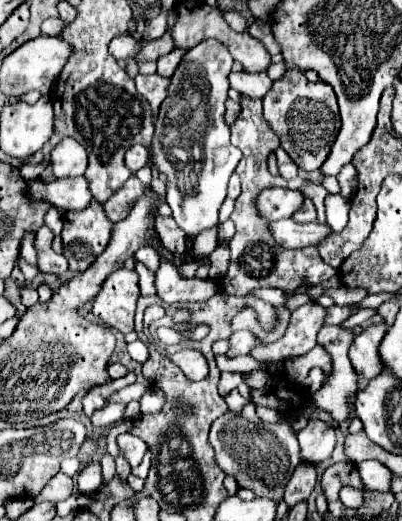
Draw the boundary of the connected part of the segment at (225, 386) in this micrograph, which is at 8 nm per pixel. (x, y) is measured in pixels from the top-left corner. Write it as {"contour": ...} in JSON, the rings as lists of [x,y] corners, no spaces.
{"contour":[[[222,372],[222,374],[220,374],[220,384],[218,384],[220,396],[230,394],[230,392],[232,392],[234,388],[238,388],[242,382],[244,382],[242,374],[236,374],[236,372]]]}

